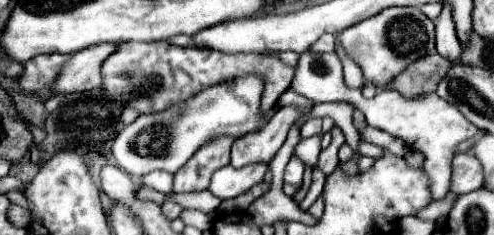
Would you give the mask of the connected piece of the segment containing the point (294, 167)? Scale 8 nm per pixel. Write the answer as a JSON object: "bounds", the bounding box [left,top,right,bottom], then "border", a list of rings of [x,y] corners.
{"bounds":[285,157,303,187],"border":[[[291,157],[285,167],[285,183],[301,187],[301,179],[303,179],[303,165],[301,161],[297,161],[297,157]]]}

